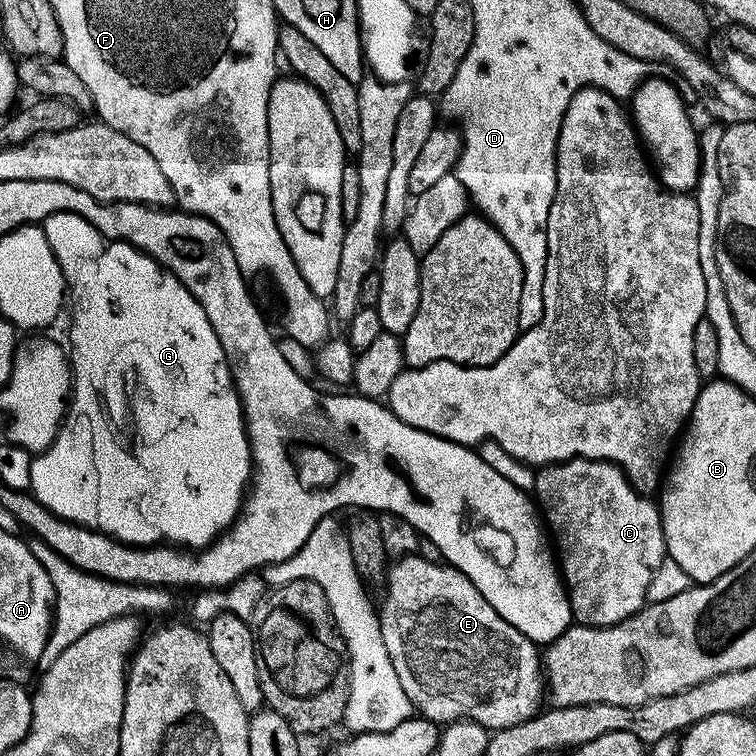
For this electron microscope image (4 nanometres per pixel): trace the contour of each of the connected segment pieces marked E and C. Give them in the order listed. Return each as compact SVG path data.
M420 555L401 556L389 567L382 591L384 591L384 605L381 603L378 608L382 642L386 642L386 654L390 654L390 662L394 662L398 682L402 682L402 690L406 694L406 698L410 698L413 709L421 717L433 720L440 726L447 726L457 720L471 720L487 730L497 730L514 727L515 724L529 720L541 711L540 703L544 700L544 684L546 685L545 677L542 675L541 649L533 640L526 638L526 634L522 634L514 626L510 626L510 622L506 622L506 618L502 618L502 614L498 614L498 610L494 610L494 606L490 606L490 602L486 602L486 598L482 598L482 594L474 586L474 582L470 582L470 578L466 578L466 574L462 574L447 562L427 561Z
M579 458L543 465L536 472L534 500L550 529L551 539L552 536L556 539L556 548L561 552L558 564L562 569L562 579L575 623L608 628L639 612L647 601L648 587L654 572L666 559L662 518L657 501L645 493L637 492L619 465L611 464L609 460Z

